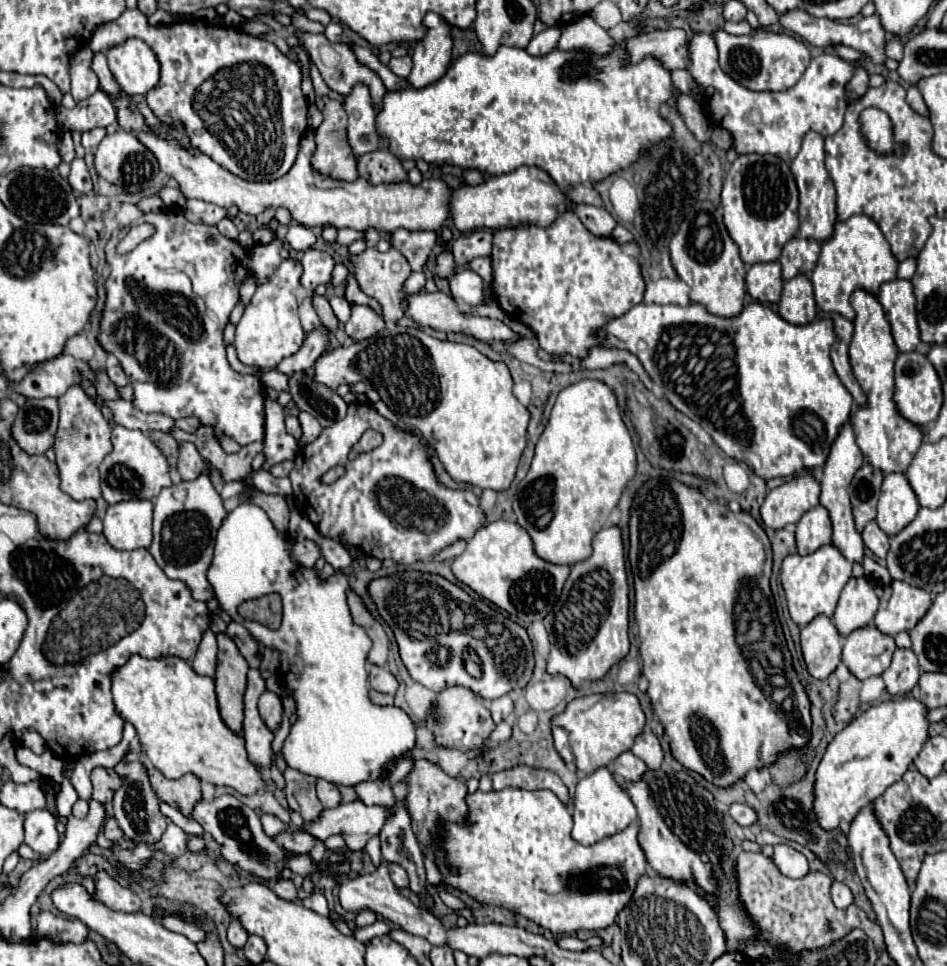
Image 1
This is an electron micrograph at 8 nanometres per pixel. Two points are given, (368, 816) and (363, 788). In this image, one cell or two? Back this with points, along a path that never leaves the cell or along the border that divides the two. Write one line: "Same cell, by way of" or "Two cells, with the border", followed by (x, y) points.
Two cells, with the border (359, 800), (362, 801), (362, 803), (365, 803), (367, 806), (379, 805), (395, 807)

